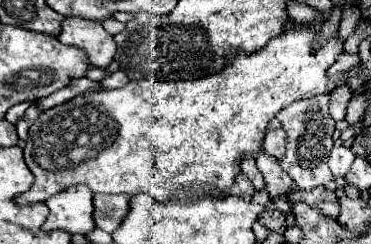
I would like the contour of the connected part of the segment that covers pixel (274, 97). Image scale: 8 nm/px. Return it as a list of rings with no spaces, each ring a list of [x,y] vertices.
[[[291,27],[287,31],[283,31],[281,35],[273,37],[265,49],[261,51],[255,51],[251,55],[243,53],[241,49],[237,49],[235,57],[231,61],[227,61],[225,69],[219,71],[219,73],[213,73],[209,77],[201,77],[201,79],[195,79],[195,81],[153,81],[153,79],[143,79],[143,81],[131,81],[127,83],[125,87],[121,89],[101,89],[101,91],[85,91],[85,95],[79,95],[63,105],[57,105],[53,109],[47,109],[43,111],[37,121],[29,127],[29,139],[25,141],[25,163],[27,167],[31,169],[31,173],[35,175],[35,183],[33,187],[19,195],[17,197],[17,203],[19,205],[31,205],[31,203],[43,203],[47,201],[51,195],[75,185],[75,183],[85,183],[93,193],[127,193],[127,195],[137,195],[137,193],[147,193],[149,197],[153,197],[155,201],[159,203],[165,203],[169,199],[173,199],[181,189],[185,189],[187,185],[193,185],[193,187],[209,187],[209,189],[217,189],[221,193],[227,195],[229,187],[233,185],[233,179],[235,175],[239,175],[239,163],[245,155],[257,155],[257,151],[261,151],[261,145],[263,145],[263,137],[265,137],[265,131],[267,131],[267,125],[271,119],[277,117],[277,113],[281,109],[285,109],[287,105],[295,103],[295,101],[301,101],[301,99],[311,99],[315,95],[321,95],[321,93],[331,93],[333,89],[341,87],[347,83],[349,75],[343,73],[343,75],[335,75],[335,77],[329,77],[327,75],[327,69],[337,61],[337,57],[343,53],[343,41],[339,39],[339,35],[331,37],[327,43],[323,43],[321,47],[315,47],[315,43],[319,43],[319,31],[313,29],[313,27]]]

